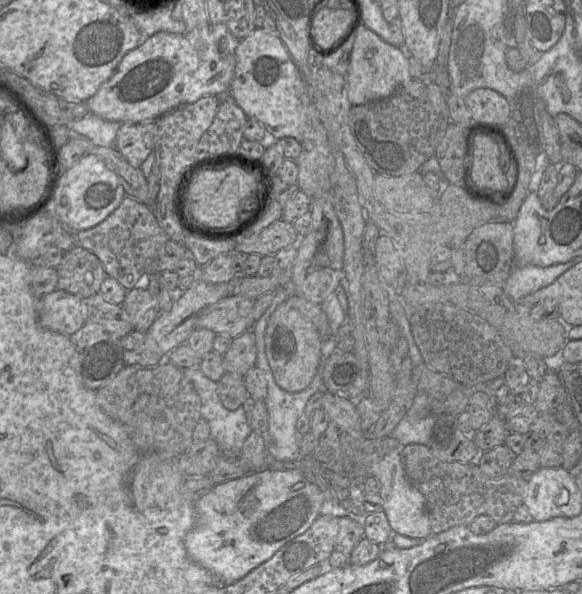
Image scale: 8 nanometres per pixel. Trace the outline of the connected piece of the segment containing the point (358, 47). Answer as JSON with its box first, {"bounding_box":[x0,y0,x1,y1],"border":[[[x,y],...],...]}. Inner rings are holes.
{"bounding_box":[345,24,413,105],"border":[[[363,24],[353,37],[350,64],[345,75],[348,85],[347,96],[352,105],[362,105],[388,98],[401,86],[413,80],[410,76],[410,55],[406,53],[405,44],[404,46],[392,46]]]}

